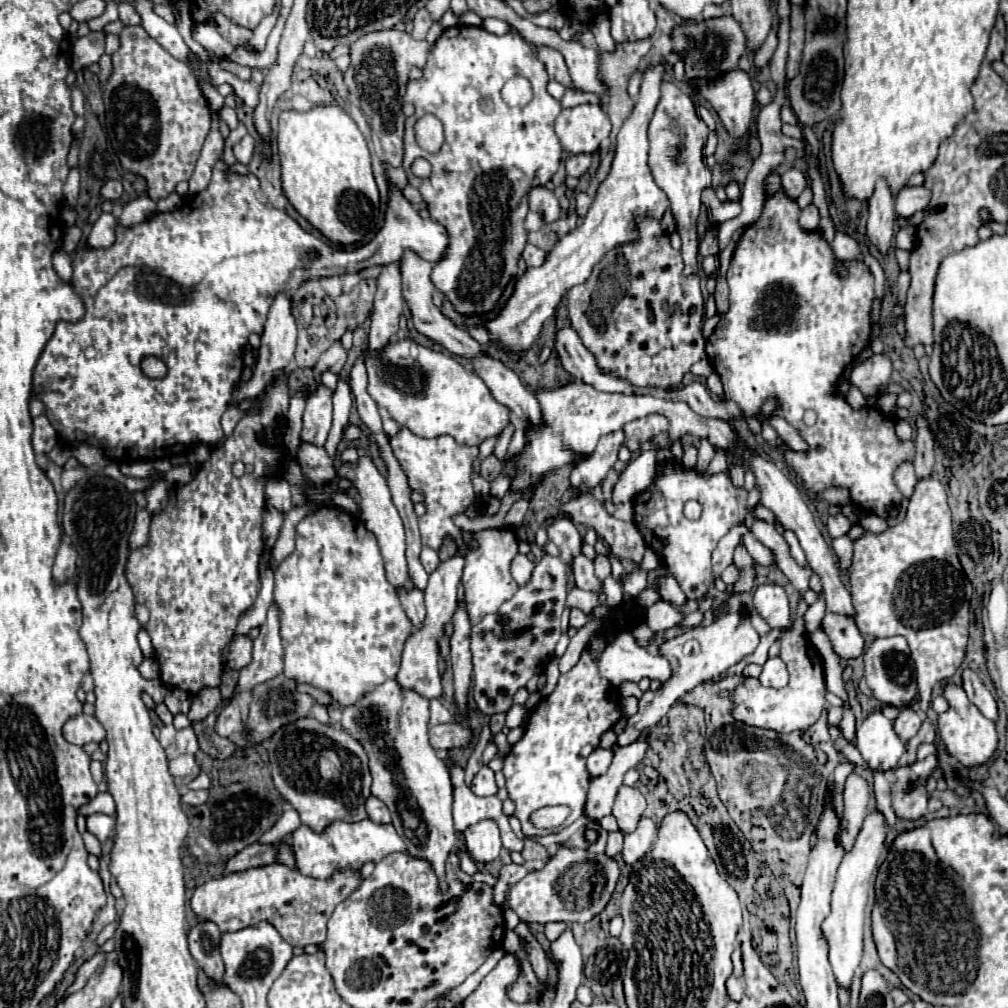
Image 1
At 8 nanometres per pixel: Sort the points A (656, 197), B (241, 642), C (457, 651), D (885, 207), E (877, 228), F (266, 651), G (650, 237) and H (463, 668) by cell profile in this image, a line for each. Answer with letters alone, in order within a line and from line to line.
A
B
C H
D E
F
G

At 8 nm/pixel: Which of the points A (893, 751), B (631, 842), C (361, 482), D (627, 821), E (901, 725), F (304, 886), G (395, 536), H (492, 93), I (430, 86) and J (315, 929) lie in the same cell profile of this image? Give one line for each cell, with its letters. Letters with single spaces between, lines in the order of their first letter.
A
B
C G
D
E
F J
H I

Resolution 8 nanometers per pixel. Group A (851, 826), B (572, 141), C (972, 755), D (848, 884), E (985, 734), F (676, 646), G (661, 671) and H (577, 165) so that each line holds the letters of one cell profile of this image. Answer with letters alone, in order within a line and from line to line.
A
B
C E
D
F
G
H

